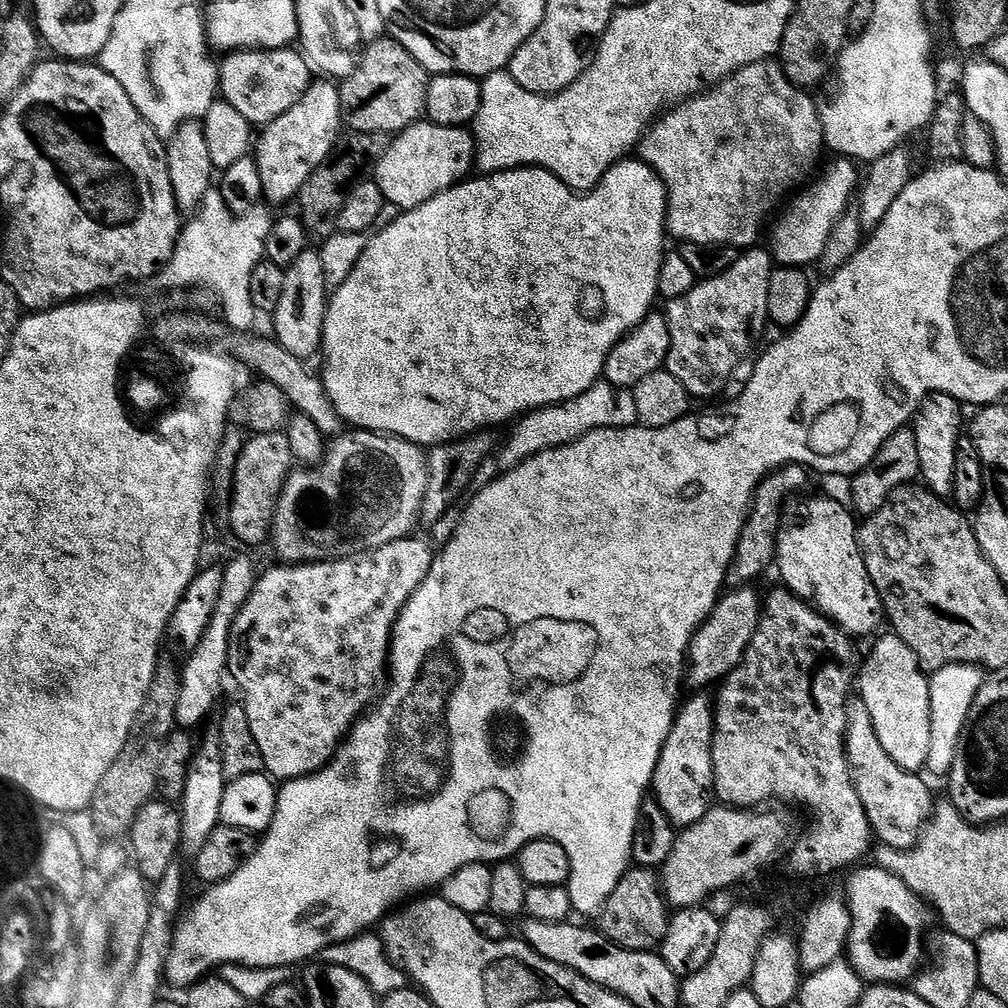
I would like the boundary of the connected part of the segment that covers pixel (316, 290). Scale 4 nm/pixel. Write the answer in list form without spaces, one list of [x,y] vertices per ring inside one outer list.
[[[309,250],[298,254],[297,260],[285,271],[282,298],[279,299],[278,308],[274,313],[274,339],[298,359],[311,361],[311,356],[315,352],[317,355],[324,343],[324,319],[328,313],[329,299],[330,291],[327,288],[325,267],[319,251]]]

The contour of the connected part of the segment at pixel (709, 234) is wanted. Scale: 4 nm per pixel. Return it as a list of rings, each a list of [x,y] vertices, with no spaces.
[[[775,59],[757,60],[699,96],[690,96],[684,103],[669,108],[653,123],[638,145],[638,156],[662,178],[668,192],[667,231],[671,235],[673,232],[677,241],[729,244],[737,250],[747,250],[759,241],[756,239],[764,223],[771,221],[786,198],[817,171],[820,151],[825,151],[820,108],[808,96],[811,95],[797,88]]]

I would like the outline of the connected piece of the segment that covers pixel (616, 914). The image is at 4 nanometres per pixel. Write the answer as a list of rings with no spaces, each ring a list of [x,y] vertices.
[[[632,866],[622,878],[618,890],[614,890],[614,894],[610,894],[610,898],[604,903],[598,928],[617,948],[650,952],[659,949],[660,943],[666,938],[669,919],[670,905],[664,895],[661,873],[654,868]]]

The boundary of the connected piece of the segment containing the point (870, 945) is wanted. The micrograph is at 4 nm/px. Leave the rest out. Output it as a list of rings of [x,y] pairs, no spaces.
[[[879,866],[864,867],[857,867],[848,880],[846,899],[852,915],[852,929],[847,959],[853,970],[869,985],[907,985],[921,971],[924,931],[934,920],[933,909],[916,896],[914,890],[902,882],[902,878]]]

